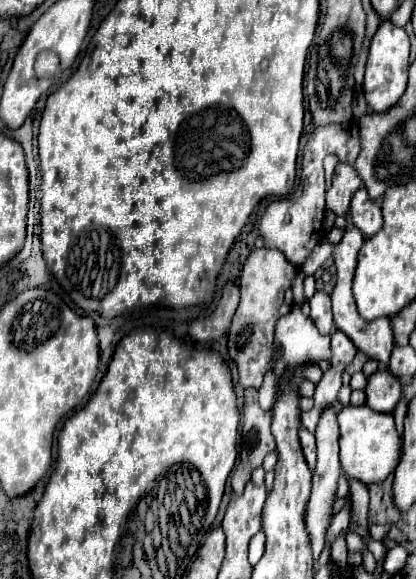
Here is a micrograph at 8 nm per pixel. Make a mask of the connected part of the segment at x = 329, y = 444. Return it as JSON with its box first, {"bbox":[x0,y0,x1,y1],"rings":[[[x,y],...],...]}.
{"bbox":[306,406,342,560],"rings":[[[330,406],[322,410],[322,416],[318,420],[316,446],[318,446],[318,464],[316,464],[316,470],[314,470],[314,486],[312,486],[312,496],[310,496],[310,504],[308,504],[308,520],[306,520],[306,526],[308,526],[308,532],[310,532],[310,540],[312,540],[314,560],[318,560],[320,552],[324,549],[326,528],[328,528],[330,518],[332,518],[336,482],[338,482],[338,476],[342,472],[340,458],[338,458],[338,420],[336,420],[336,412]]]}

